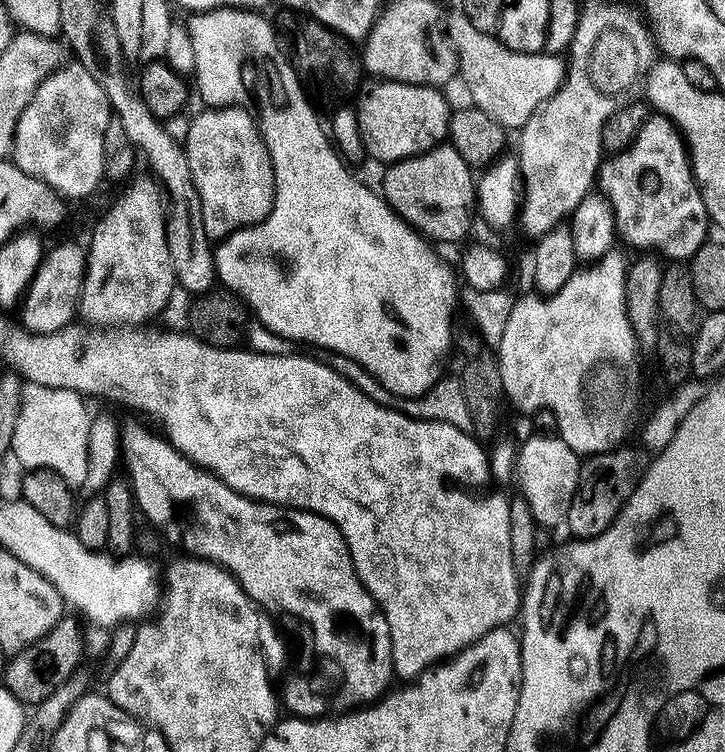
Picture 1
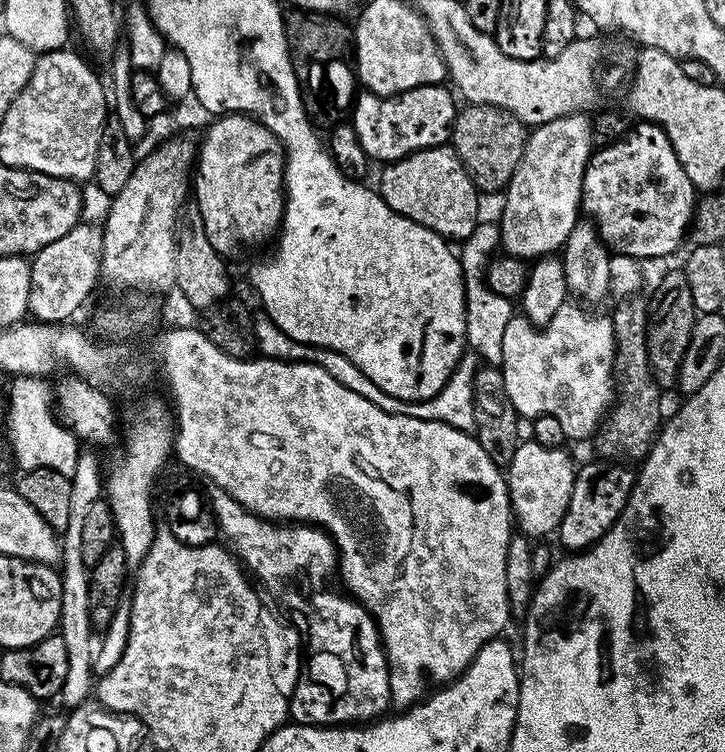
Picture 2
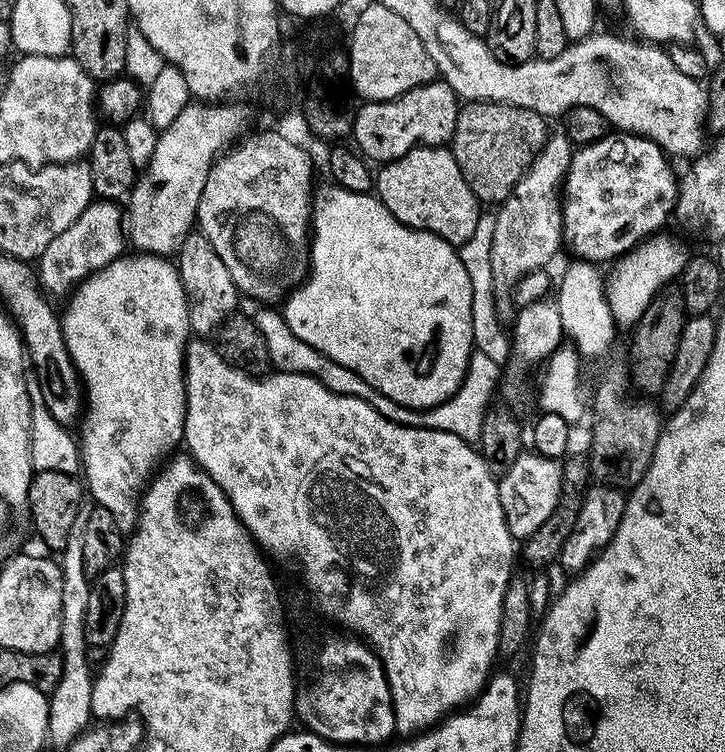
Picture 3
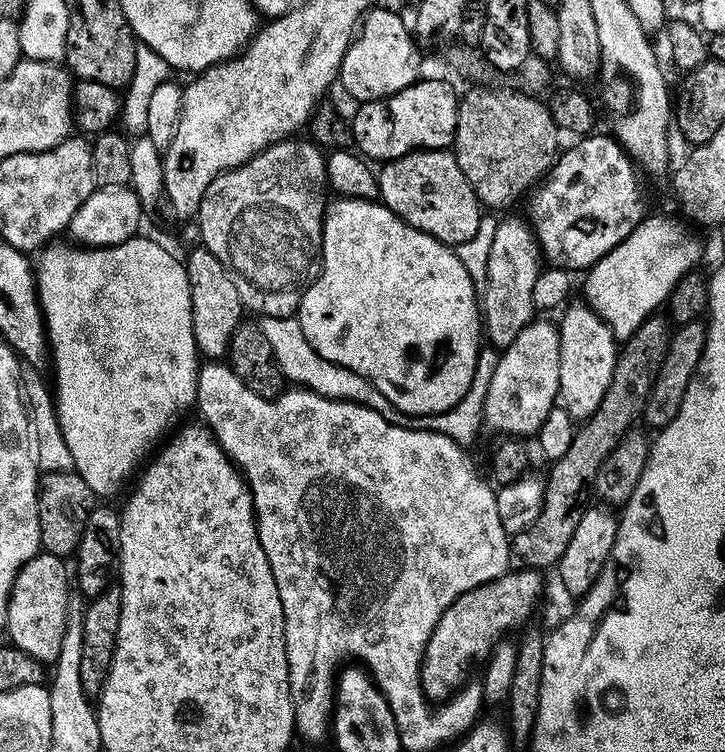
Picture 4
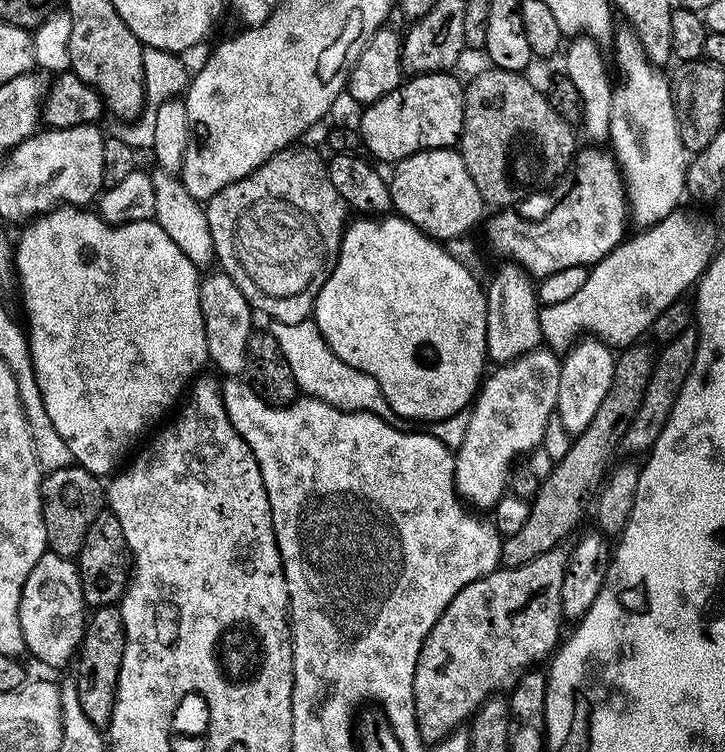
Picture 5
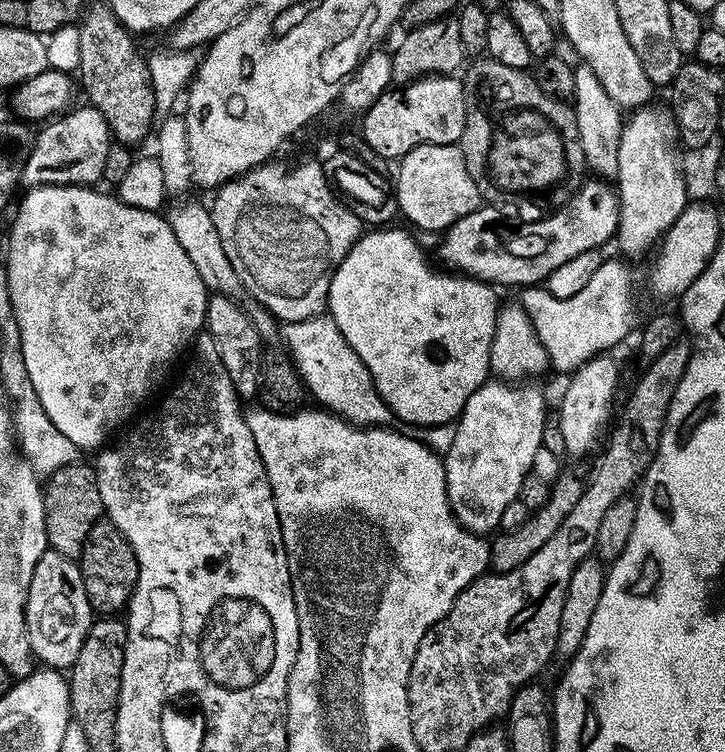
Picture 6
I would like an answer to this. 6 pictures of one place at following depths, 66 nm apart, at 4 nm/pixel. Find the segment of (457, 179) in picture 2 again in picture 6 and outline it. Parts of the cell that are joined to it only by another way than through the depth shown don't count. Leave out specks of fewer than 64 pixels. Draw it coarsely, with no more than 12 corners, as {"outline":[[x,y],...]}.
{"outline":[[459,143],[401,156],[394,204],[443,233],[482,207]]}

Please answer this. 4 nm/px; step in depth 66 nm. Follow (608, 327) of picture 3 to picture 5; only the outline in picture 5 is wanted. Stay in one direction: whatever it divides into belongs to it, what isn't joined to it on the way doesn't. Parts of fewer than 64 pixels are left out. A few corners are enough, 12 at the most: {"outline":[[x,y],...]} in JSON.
{"outline":[[581,338],[560,365],[555,413],[572,438],[594,422],[616,356]]}

